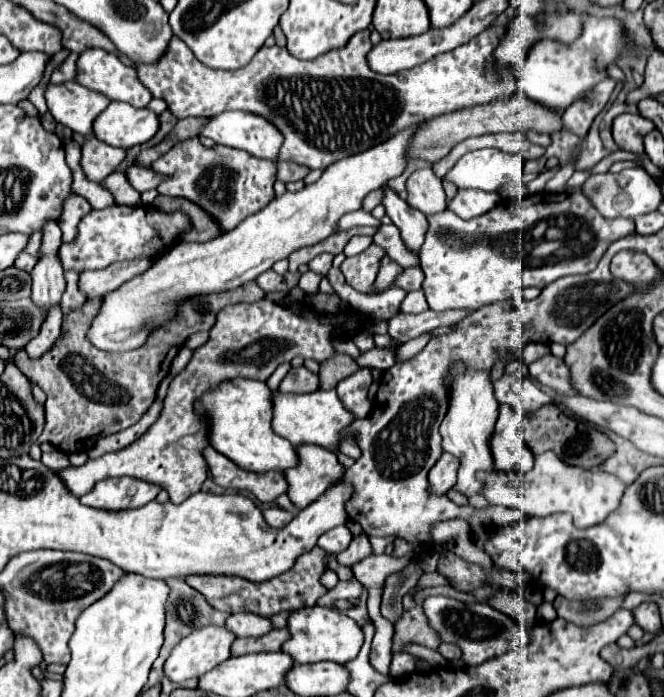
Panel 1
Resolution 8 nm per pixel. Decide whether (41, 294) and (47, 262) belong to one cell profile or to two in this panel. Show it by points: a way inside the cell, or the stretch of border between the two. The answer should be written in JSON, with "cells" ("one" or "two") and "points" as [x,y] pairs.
{"cells":"one","points":[[44,293],[40,277]]}

